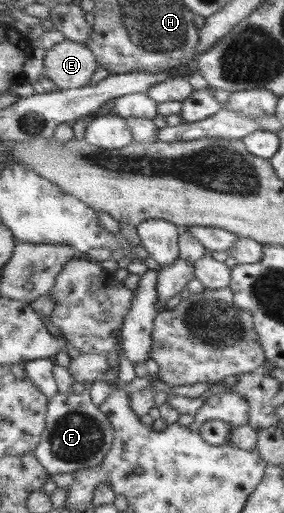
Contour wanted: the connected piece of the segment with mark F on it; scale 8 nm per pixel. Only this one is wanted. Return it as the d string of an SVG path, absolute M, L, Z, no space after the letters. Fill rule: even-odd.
M88 391L78 394L72 392L68 396L58 393L51 397L47 421L48 425L34 454L49 475L101 466L114 444L115 428L99 406L91 401Z

